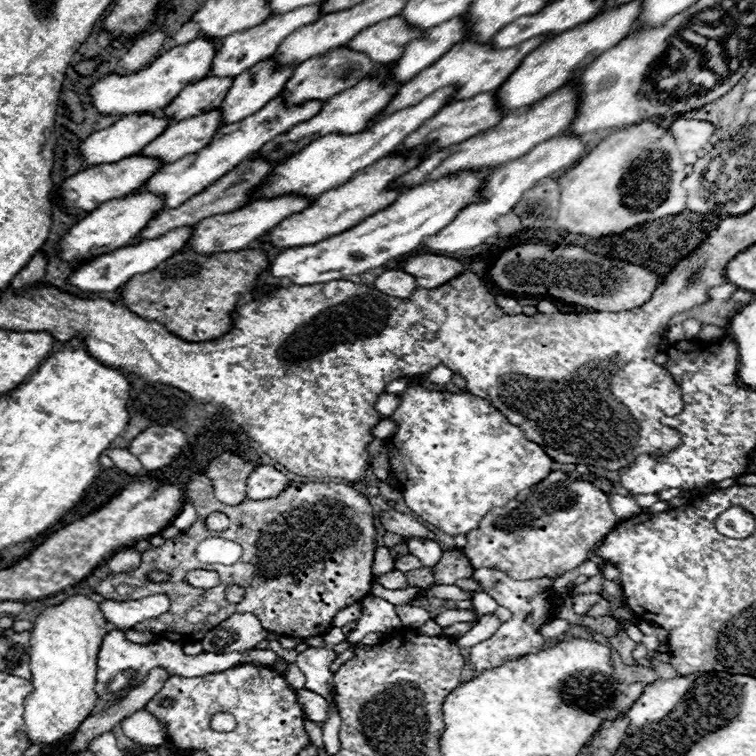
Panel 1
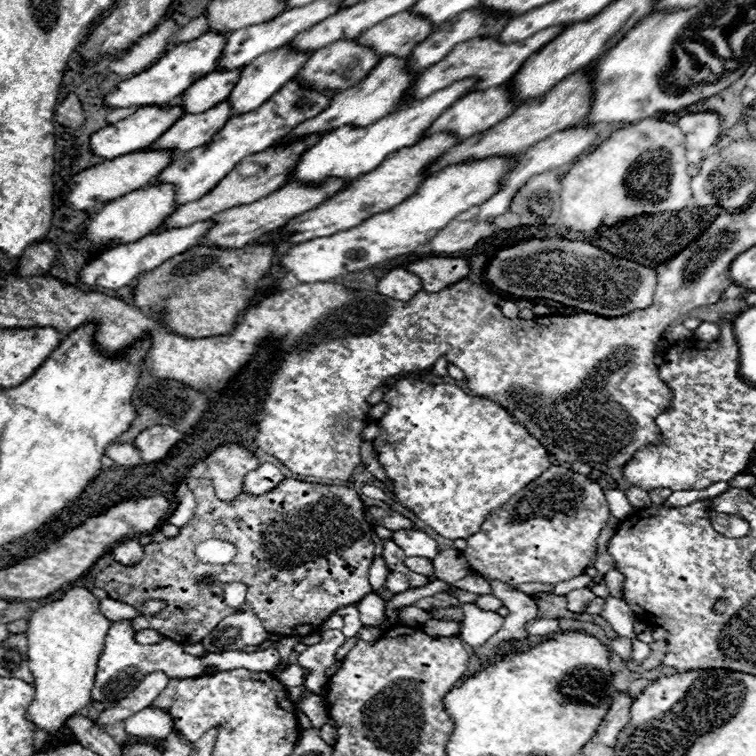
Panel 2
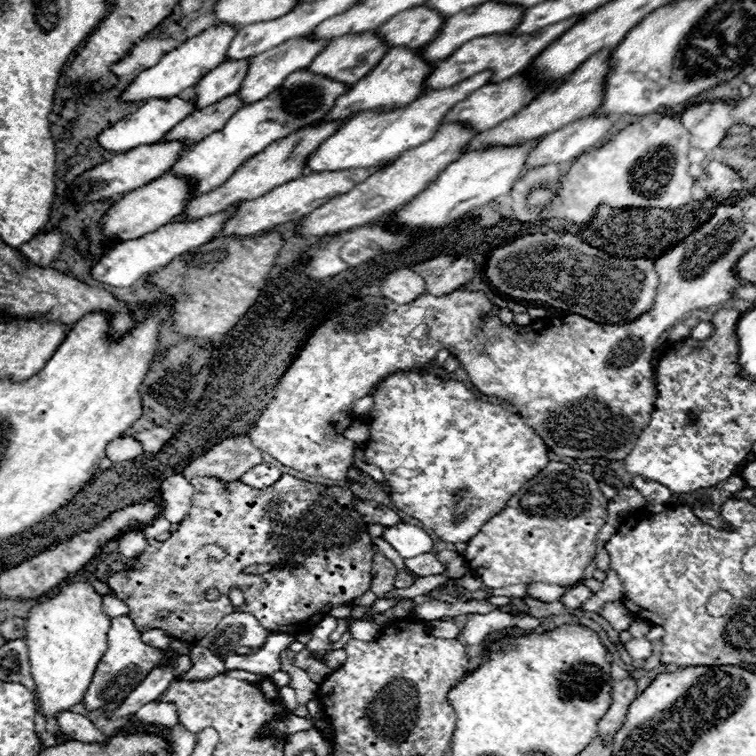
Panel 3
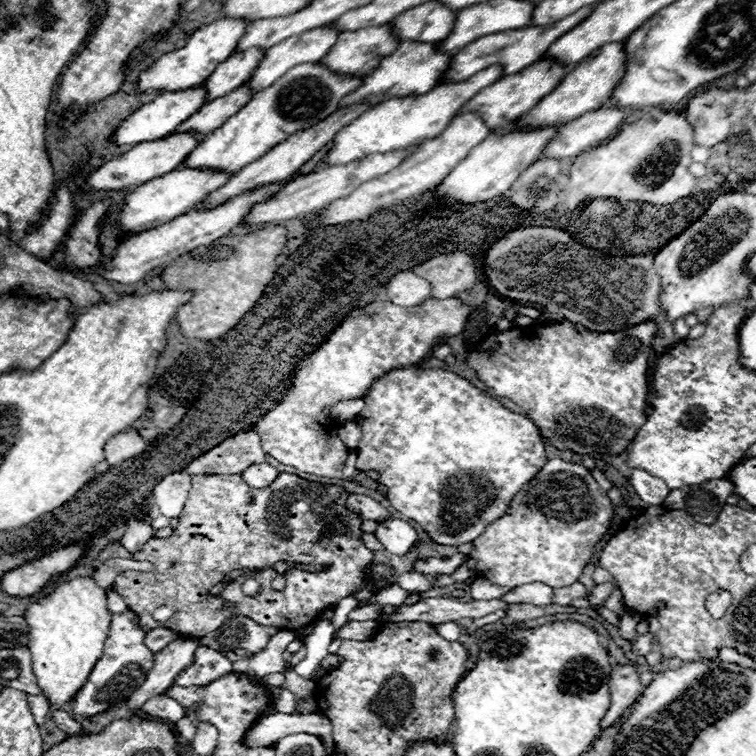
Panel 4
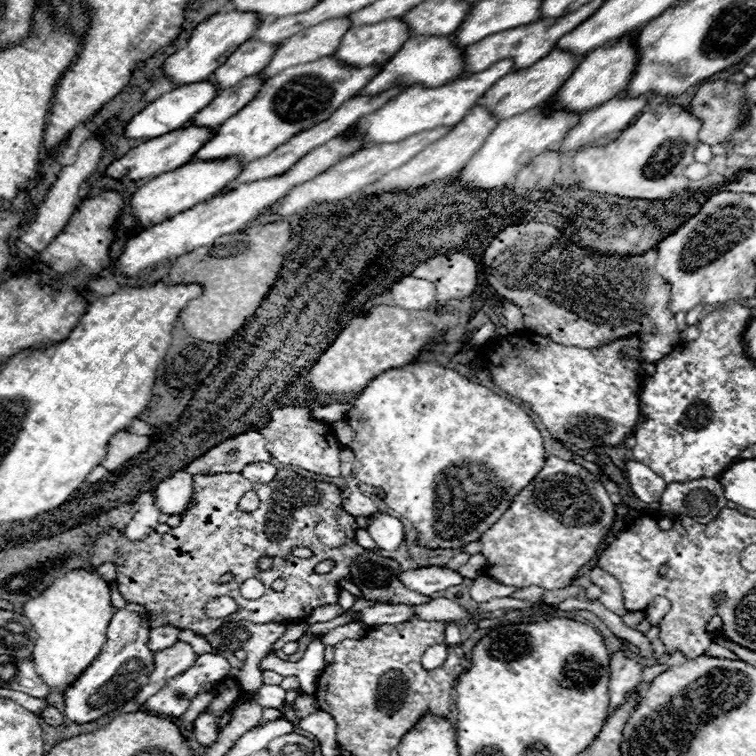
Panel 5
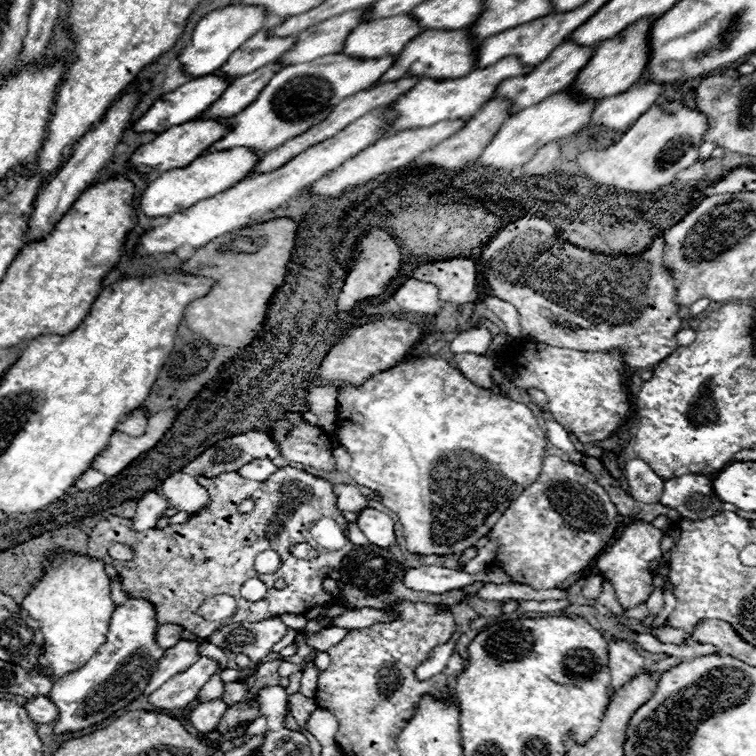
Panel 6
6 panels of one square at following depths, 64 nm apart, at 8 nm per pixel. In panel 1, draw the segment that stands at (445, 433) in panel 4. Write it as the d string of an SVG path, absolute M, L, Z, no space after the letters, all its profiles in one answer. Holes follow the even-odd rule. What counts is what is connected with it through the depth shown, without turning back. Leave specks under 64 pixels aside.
M414 384L402 392L402 404L392 418L398 422L398 430L386 444L390 468L402 484L404 500L422 520L438 526L450 536L468 534L490 510L508 504L522 490L536 486L552 472L554 462L550 456L536 442L526 440L522 430L510 424L488 400L474 394L432 392Z

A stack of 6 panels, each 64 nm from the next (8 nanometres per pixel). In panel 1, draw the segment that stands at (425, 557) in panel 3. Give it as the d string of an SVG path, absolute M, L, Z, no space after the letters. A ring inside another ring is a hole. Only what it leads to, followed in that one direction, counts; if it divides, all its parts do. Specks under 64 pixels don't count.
M408 554L408 556L402 556L402 558L398 558L394 568L402 570L402 572L406 574L408 570L418 570L418 568L422 568L422 562L418 562L418 560L416 560L412 554Z

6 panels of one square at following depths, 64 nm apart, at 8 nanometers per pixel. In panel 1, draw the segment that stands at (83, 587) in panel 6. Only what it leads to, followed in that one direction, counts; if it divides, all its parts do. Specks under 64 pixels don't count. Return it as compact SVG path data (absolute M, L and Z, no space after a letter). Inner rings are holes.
M76 594L66 602L46 608L34 622L32 640L30 640L30 670L32 670L32 688L34 692L28 694L24 702L24 728L30 744L56 744L66 736L74 734L76 728L90 716L96 706L96 656L102 644L102 638L112 630L110 622L102 616L96 602L88 596Z

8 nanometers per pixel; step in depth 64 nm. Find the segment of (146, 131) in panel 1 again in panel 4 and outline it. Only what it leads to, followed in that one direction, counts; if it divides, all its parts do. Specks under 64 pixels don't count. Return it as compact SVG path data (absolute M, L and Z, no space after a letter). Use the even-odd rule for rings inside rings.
M202 86L194 88L194 90L184 90L182 94L160 94L156 100L152 100L150 104L144 104L140 110L136 110L134 114L130 114L124 122L120 122L120 126L116 128L116 132L112 132L112 136L108 138L110 142L114 142L116 146L134 146L140 142L154 142L160 140L168 134L172 134L176 130L178 124L182 124L186 118L190 118L194 112L198 112L204 104L204 90Z

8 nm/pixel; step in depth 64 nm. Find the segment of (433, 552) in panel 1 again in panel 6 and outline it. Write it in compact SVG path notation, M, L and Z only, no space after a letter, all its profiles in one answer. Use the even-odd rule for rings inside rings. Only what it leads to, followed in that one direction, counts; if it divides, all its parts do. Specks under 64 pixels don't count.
M366 508L358 514L356 526L366 534L370 544L376 544L380 548L390 548L396 544L394 520L388 514L382 514L374 508Z

